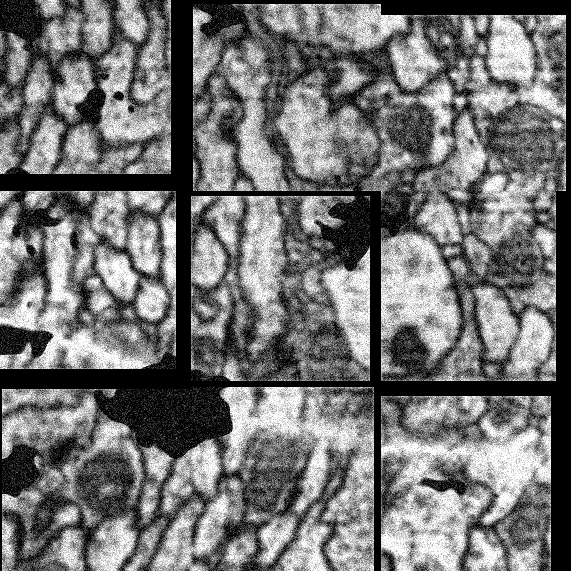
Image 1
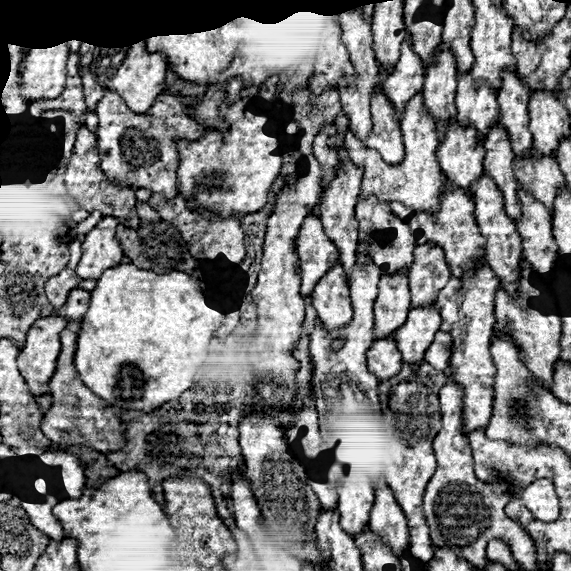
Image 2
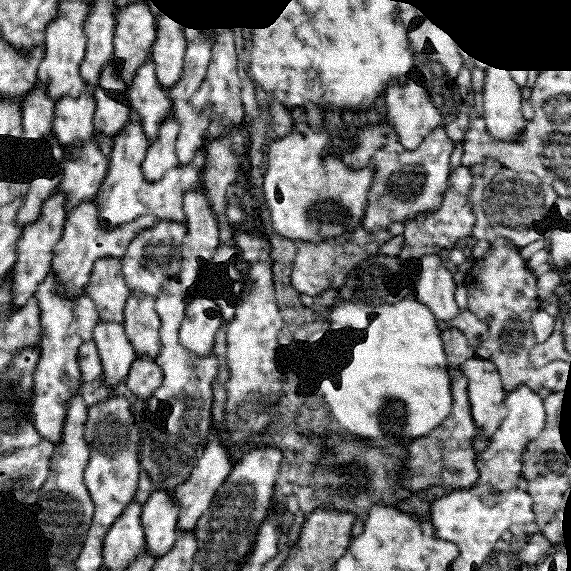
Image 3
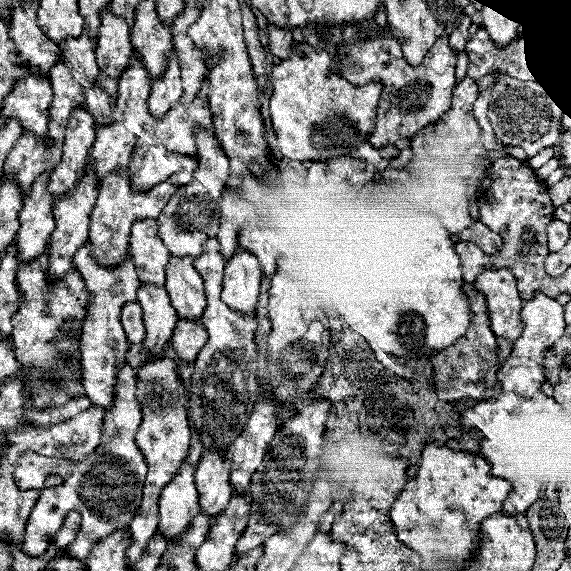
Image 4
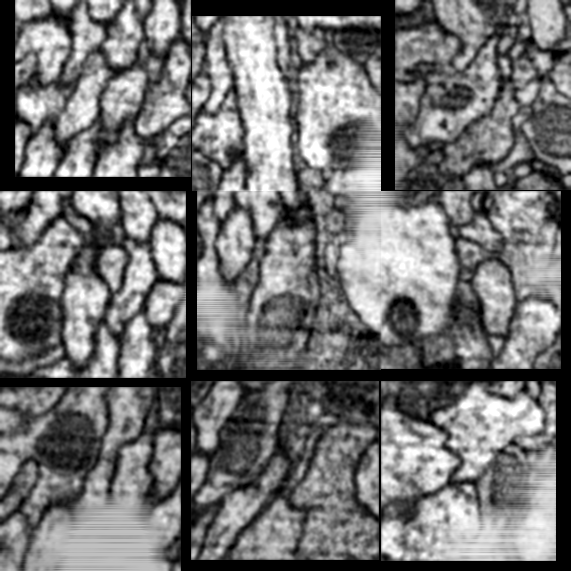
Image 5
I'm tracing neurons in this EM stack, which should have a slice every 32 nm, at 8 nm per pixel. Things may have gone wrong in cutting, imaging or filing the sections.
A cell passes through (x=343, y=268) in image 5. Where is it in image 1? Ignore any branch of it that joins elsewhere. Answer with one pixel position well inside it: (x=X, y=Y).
(x=393, y=301)

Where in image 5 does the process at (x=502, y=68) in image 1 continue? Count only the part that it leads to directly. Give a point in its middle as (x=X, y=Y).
(x=547, y=15)

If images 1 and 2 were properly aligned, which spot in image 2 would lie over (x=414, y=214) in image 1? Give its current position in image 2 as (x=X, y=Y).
(x=123, y=250)

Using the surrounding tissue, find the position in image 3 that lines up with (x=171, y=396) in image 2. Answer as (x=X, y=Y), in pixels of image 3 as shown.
(x=352, y=429)

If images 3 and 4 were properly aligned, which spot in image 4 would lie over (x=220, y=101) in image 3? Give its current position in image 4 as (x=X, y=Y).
(x=221, y=29)

